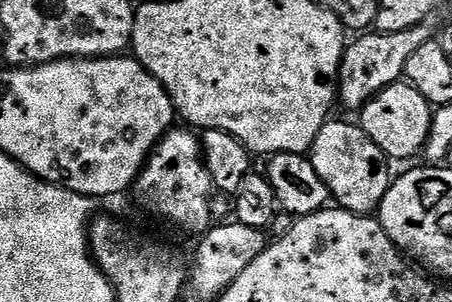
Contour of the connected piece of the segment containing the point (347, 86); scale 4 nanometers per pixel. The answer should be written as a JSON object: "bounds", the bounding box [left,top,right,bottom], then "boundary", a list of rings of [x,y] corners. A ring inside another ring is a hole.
{"bounds":[338,25,436,113],"boundary":[[[430,25],[404,29],[400,33],[384,35],[381,33],[366,33],[349,44],[342,58],[342,69],[338,74],[338,99],[354,113],[361,112],[362,106],[372,97],[376,97],[384,88],[399,82],[406,74],[408,57],[420,49],[420,45],[431,42],[436,31]],[[374,34],[374,35],[370,35]]]}

